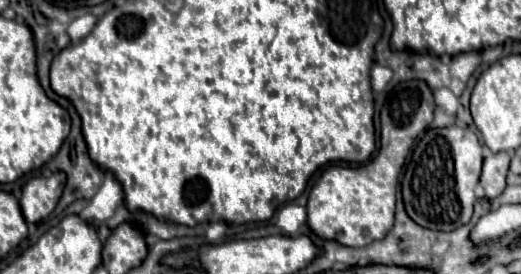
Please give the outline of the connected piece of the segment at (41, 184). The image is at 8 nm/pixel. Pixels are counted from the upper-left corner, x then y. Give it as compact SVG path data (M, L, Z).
M52 173L50 177L34 177L26 183L20 197L26 223L38 223L54 211L64 189L64 179L64 173Z

